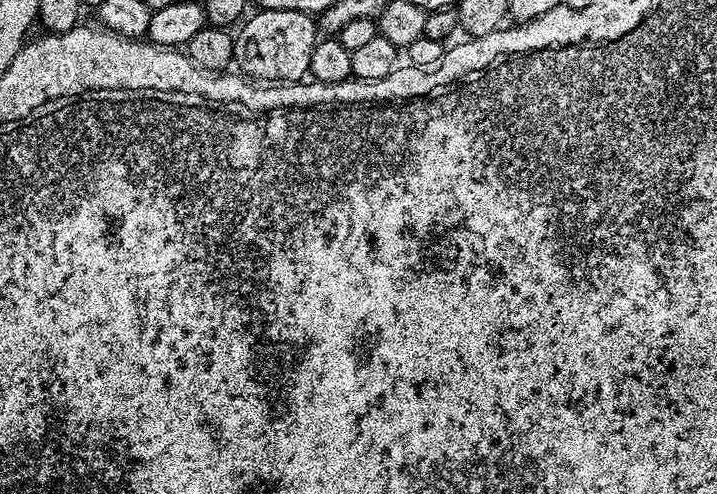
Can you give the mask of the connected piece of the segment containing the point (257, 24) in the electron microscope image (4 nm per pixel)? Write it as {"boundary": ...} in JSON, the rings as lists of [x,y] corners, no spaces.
{"boundary":[[[260,8],[254,12],[239,25],[240,33],[235,33],[235,67],[240,67],[237,69],[245,77],[256,82],[303,81],[308,76],[310,54],[314,54],[318,39],[317,21],[309,13],[298,10]]]}

